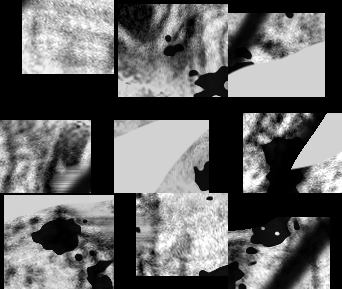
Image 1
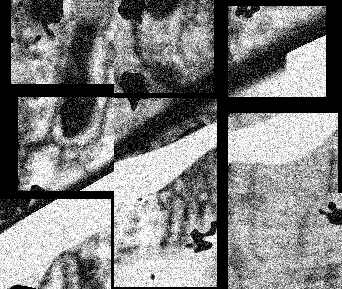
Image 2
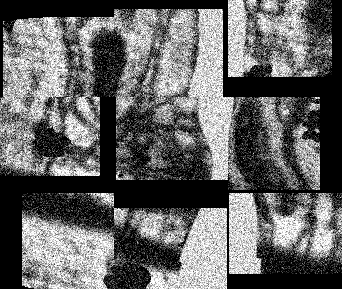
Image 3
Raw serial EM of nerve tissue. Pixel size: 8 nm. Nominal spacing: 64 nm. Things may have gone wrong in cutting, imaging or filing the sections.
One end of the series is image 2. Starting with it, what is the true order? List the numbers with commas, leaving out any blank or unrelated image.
2, 1, 3

